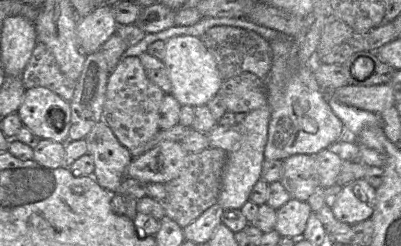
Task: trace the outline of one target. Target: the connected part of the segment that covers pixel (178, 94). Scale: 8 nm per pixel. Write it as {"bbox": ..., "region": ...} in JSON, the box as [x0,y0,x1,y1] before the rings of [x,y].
{"bbox":[163,36,223,106],"region":[[[175,36],[165,41],[165,57],[163,63],[171,81],[171,95],[181,105],[200,106],[214,98],[220,90],[223,79],[220,76],[213,55],[199,37]]]}

